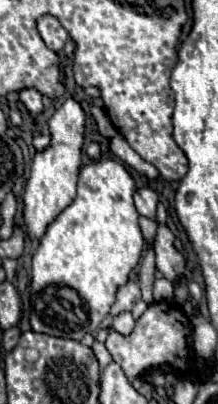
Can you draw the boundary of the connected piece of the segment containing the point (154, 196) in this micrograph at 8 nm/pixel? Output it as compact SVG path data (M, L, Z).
M143 186L143 188L137 188L135 194L133 194L133 200L135 200L135 208L141 216L147 216L147 218L155 218L155 208L159 203L159 195L155 190Z

